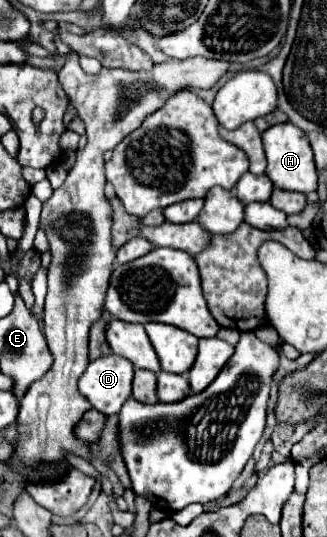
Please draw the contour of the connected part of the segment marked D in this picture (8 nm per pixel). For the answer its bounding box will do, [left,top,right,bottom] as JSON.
[79,354,133,416]

